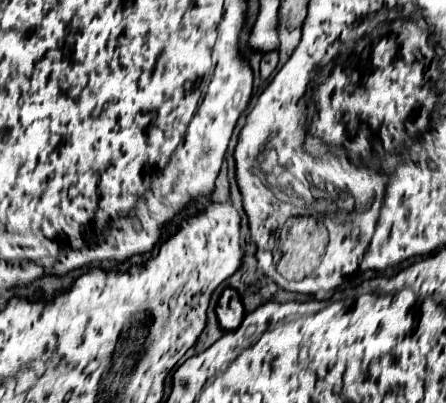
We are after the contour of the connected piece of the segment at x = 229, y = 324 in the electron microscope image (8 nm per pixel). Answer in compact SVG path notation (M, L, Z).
M226 288L224 290L224 294L218 300L216 314L218 314L218 320L220 320L222 330L230 332L230 330L236 330L240 326L240 322L246 316L246 312L244 312L242 300L240 300L240 296L238 296L236 290L232 290L232 288Z

